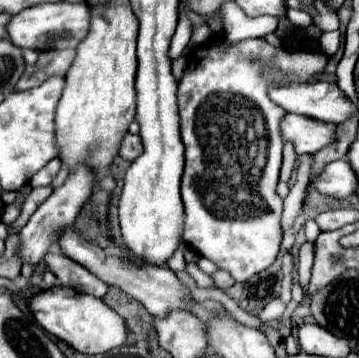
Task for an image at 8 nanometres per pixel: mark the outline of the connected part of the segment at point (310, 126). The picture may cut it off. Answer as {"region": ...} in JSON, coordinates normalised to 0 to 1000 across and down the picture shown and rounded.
{"region":[[[797,316],[780,344],[780,366],[791,399],[813,399],[825,433],[847,433],[880,427],[891,411],[908,411],[908,399],[925,399],[936,349],[825,316]]]}

